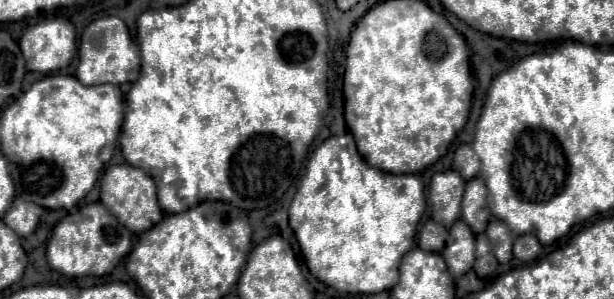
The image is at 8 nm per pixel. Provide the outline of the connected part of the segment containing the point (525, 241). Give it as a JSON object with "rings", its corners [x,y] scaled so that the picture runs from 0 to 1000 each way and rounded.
{"rings":[[[847,786],[837,806],[837,860],[853,880],[863,880],[879,846],[879,833],[883,826],[870,786]]]}

